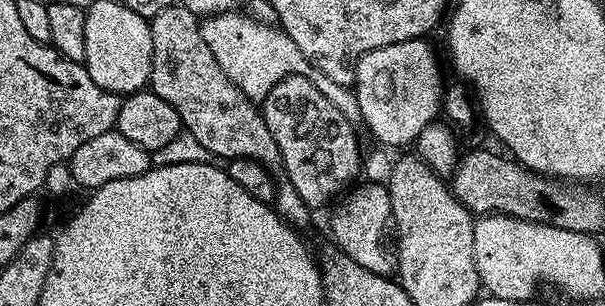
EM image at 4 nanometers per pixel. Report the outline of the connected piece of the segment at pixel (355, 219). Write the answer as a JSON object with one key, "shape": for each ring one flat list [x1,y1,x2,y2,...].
{"shape":[[359,182,357,185,351,186,333,204,333,207,334,212,330,215,330,231,334,234,333,246,343,251,348,257,352,257,352,261,356,261,356,265,364,265,364,269,372,269,372,273,390,275,392,259,391,256,390,259,386,256,386,251,382,248,382,226,385,223,387,226,392,219,389,186,380,183]]}

